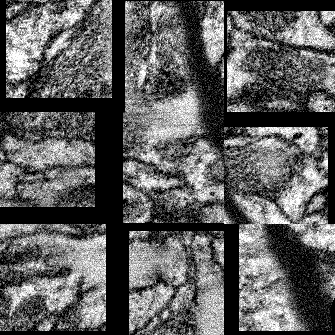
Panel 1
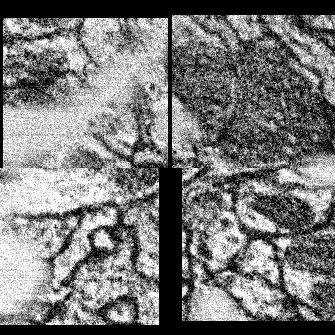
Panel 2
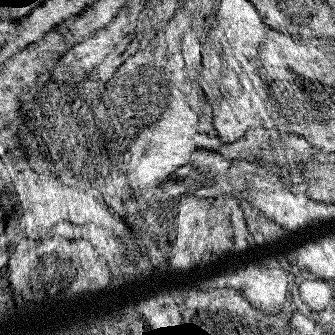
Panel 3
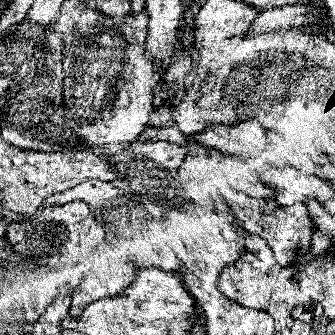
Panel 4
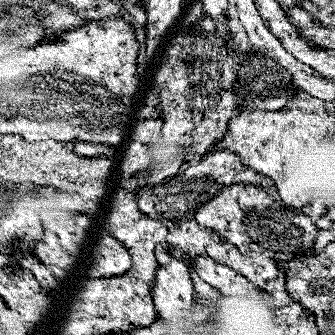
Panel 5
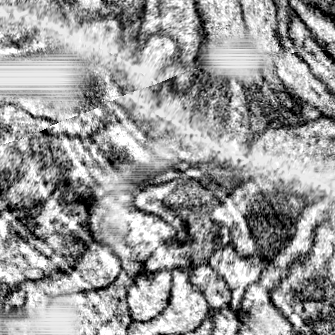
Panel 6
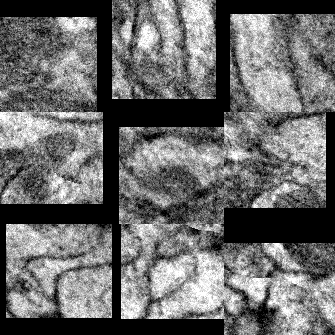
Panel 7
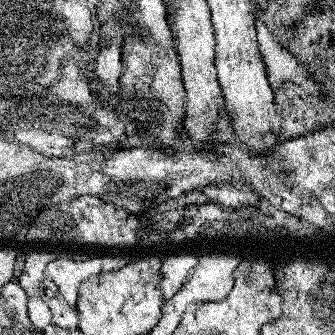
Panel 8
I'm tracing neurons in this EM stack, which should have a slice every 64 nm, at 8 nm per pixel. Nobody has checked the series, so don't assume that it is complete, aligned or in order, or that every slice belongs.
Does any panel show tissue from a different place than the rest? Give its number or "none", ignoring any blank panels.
none

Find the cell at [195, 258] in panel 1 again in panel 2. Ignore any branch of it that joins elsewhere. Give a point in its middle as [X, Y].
[150, 260]

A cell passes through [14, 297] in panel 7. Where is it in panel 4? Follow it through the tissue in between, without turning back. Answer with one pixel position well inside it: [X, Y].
[273, 284]

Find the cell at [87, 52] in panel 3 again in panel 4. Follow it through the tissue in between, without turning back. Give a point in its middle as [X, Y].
[51, 1]

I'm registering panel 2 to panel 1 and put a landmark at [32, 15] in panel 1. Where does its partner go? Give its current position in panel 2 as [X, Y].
[329, 45]

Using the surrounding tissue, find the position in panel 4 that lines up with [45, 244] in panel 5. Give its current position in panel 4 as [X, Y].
[306, 233]

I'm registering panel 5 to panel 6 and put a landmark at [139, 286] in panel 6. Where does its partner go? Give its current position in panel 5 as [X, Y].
[157, 278]

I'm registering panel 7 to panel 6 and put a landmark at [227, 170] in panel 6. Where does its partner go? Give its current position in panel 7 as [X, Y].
[255, 174]

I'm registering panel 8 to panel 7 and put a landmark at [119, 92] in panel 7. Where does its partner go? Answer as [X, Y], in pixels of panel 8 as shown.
[110, 127]

